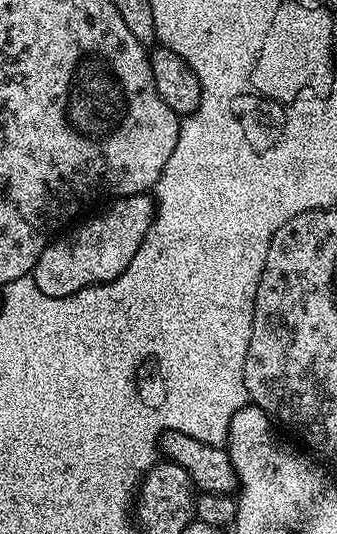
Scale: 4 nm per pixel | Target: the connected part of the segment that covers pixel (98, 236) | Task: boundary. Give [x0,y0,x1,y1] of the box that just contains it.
[32,194,155,296]

